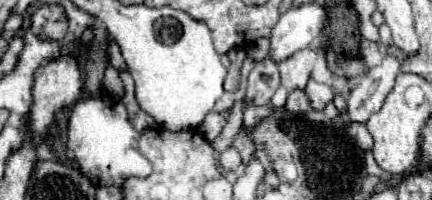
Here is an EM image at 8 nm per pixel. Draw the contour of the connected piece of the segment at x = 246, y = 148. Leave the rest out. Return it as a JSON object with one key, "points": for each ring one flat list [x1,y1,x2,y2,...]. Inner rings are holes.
{"points":[[242,129,242,131,236,135,234,147,236,147,236,149,240,151,240,155,242,155,242,165,248,165,252,153,254,153,254,143,252,143,250,137,248,137,248,129]]}

